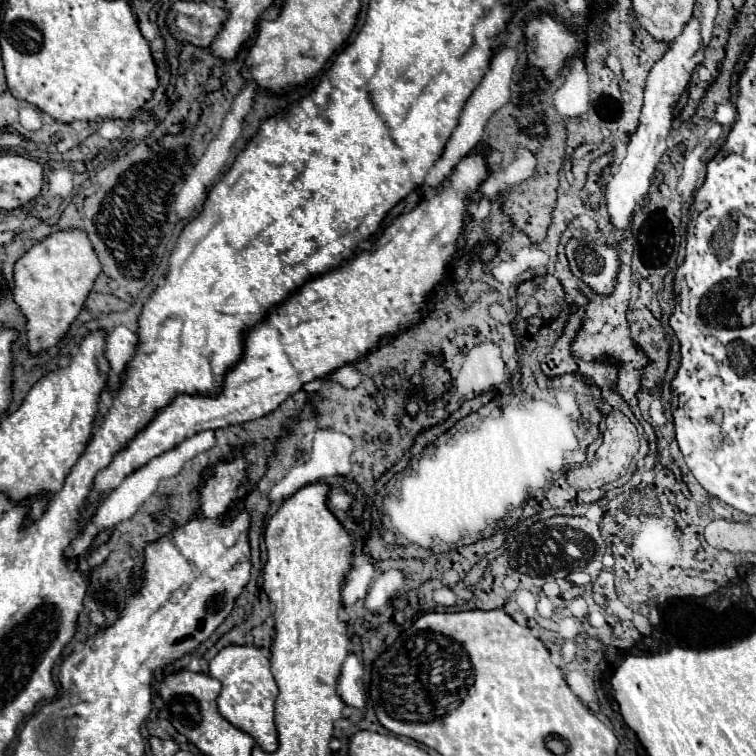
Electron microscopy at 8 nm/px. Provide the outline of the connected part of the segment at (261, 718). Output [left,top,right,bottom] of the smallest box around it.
[210,645,278,753]

